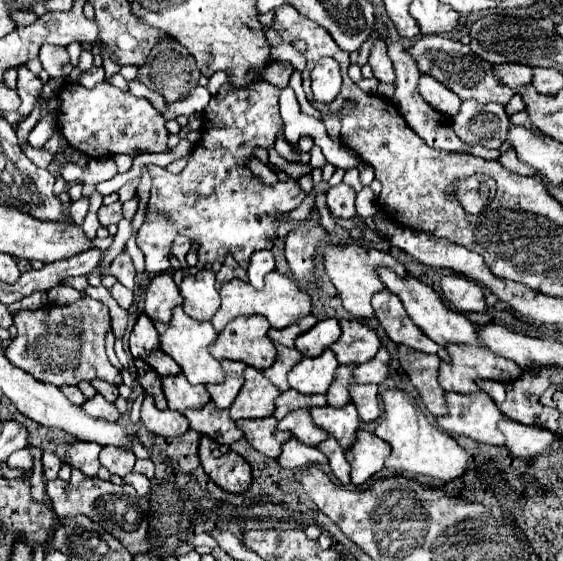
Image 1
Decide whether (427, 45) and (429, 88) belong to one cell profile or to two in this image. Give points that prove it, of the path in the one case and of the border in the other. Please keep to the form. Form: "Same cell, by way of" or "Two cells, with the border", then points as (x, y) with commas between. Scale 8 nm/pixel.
Two cells, with the border (421, 75), (427, 74), (432, 76), (434, 80), (439, 80), (440, 84), (446, 86), (448, 90), (455, 92), (460, 97), (460, 100), (463, 101)

